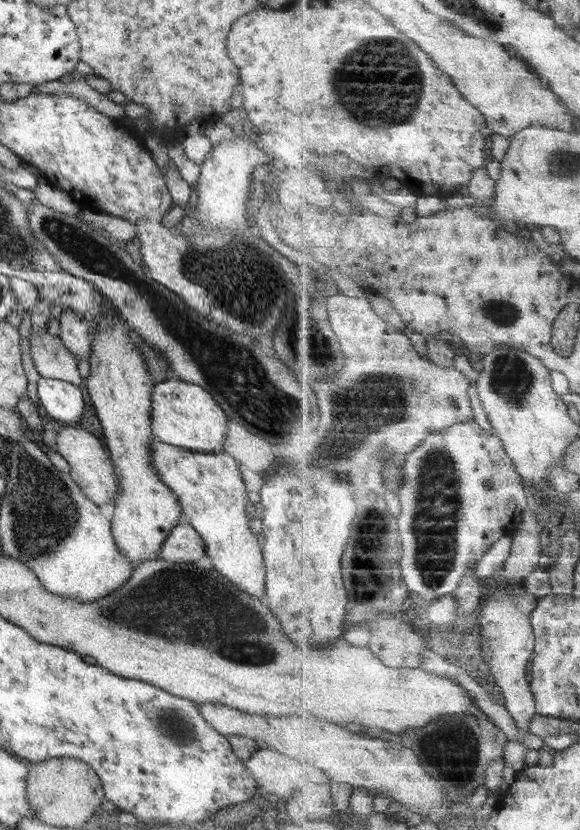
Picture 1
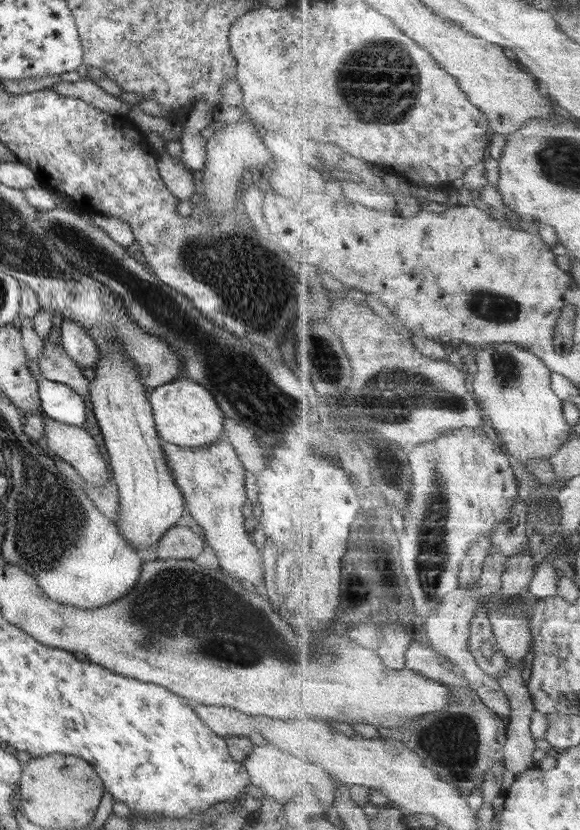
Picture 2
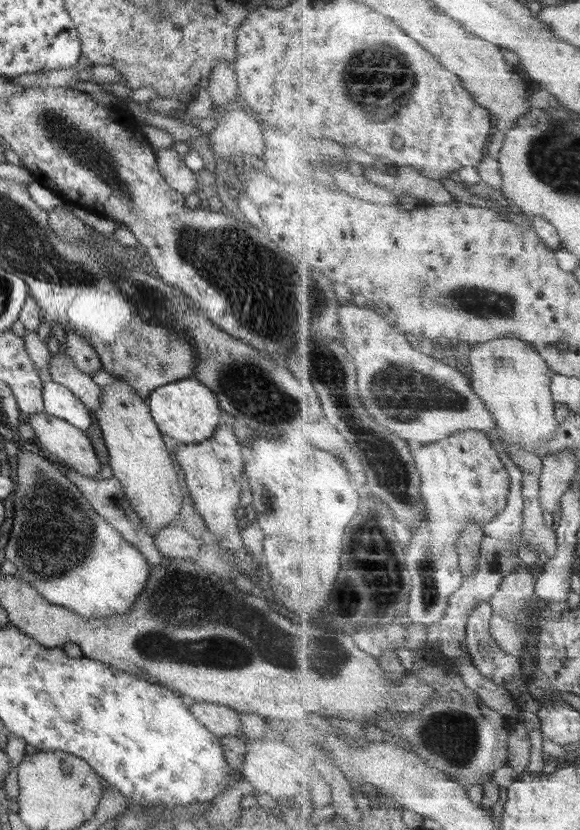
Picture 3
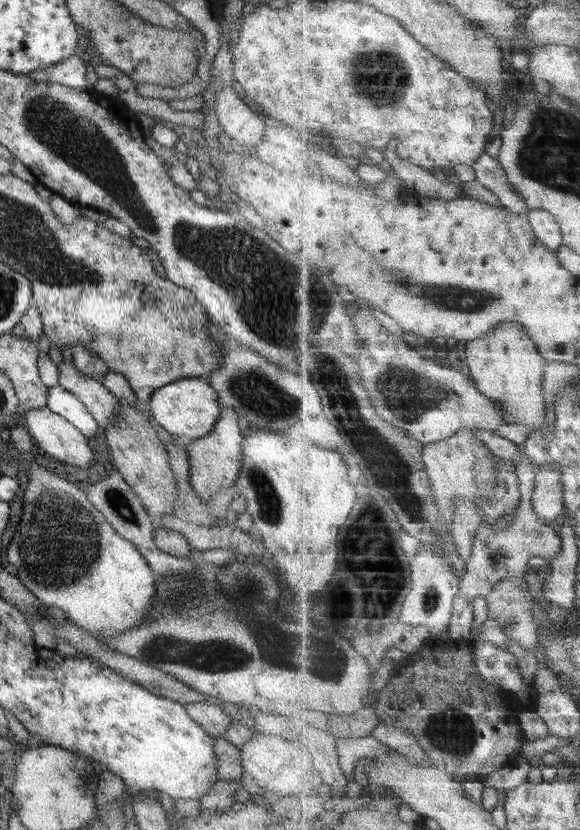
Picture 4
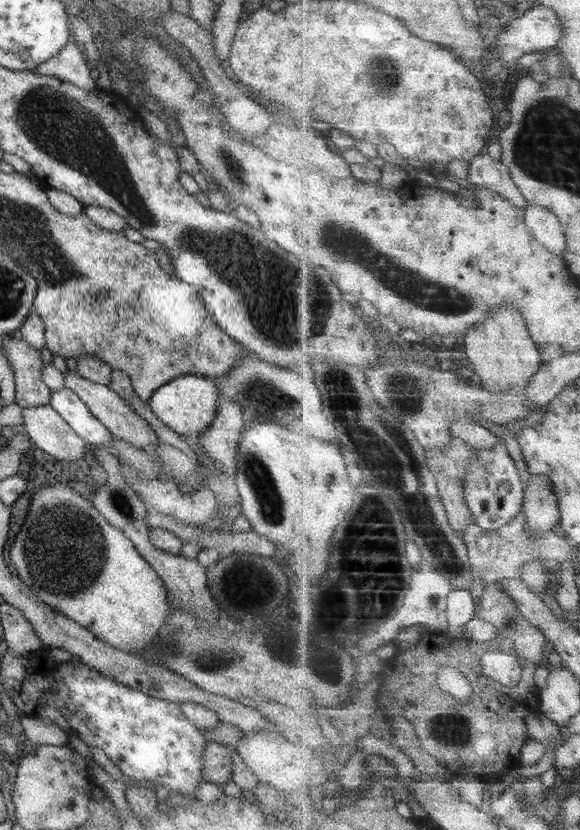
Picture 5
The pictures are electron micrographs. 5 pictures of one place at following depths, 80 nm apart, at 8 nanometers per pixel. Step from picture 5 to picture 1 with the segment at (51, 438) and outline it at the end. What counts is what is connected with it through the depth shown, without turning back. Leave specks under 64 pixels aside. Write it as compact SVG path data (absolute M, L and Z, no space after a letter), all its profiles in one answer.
M63 425L56 427L56 448L65 462L69 465L69 474L72 481L77 483L81 494L89 499L95 506L104 505L115 500L118 489L118 476L115 473L112 460L105 454L105 450L99 445L99 440L85 429Z

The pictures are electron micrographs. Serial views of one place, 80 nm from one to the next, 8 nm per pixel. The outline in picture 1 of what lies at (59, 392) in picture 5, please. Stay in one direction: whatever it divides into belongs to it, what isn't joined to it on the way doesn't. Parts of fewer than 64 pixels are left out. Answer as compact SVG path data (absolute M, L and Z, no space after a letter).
M39 377L36 391L37 398L48 416L66 426L80 418L83 398L78 386L61 379Z

